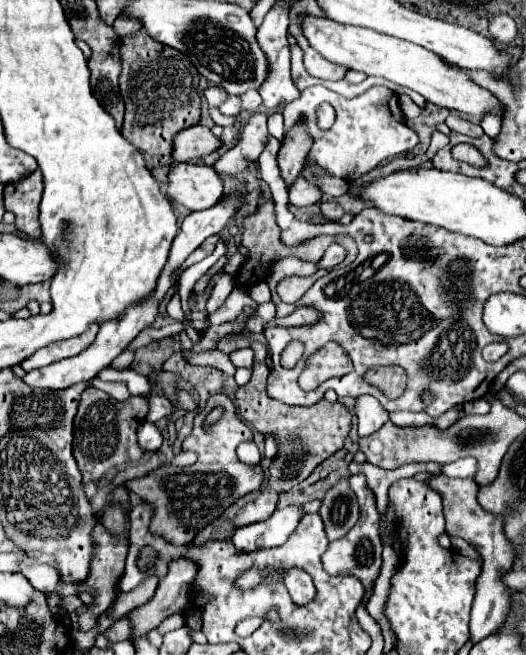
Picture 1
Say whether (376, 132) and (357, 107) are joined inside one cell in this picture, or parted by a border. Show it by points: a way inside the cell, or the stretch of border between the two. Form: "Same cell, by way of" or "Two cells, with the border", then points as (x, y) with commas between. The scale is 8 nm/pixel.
Same cell, by way of (366, 120)

